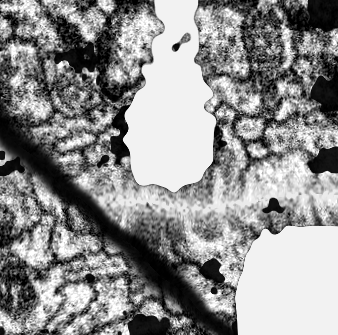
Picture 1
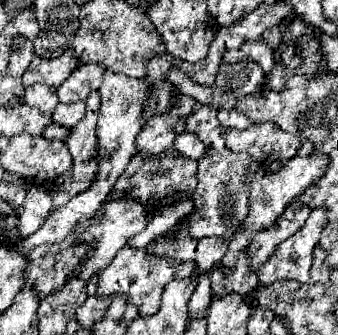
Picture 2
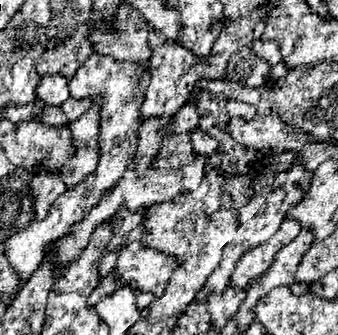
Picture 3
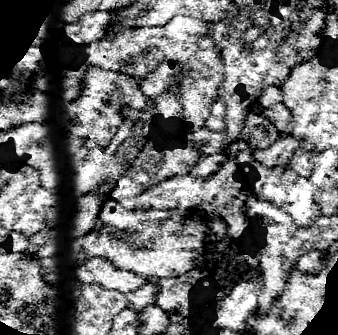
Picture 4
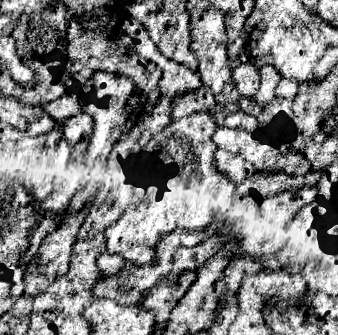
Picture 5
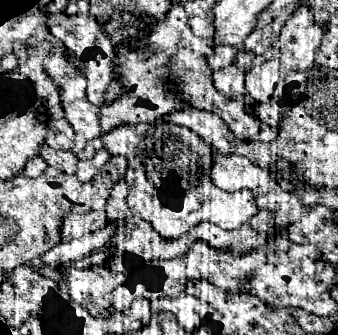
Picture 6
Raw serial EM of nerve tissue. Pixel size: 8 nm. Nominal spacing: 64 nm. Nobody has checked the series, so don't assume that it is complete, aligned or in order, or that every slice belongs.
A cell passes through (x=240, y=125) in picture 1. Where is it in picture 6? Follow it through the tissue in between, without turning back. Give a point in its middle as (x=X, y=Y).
(x=230, y=81)

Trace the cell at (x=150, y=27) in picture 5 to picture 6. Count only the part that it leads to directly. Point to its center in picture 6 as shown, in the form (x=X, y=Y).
(x=84, y=35)

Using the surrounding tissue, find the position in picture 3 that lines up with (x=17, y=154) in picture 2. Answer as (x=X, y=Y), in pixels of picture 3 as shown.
(x=24, y=144)

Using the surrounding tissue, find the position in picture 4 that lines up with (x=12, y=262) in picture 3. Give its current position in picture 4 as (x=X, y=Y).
(x=36, y=280)

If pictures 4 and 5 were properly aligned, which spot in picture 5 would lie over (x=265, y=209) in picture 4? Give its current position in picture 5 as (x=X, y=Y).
(x=181, y=39)

